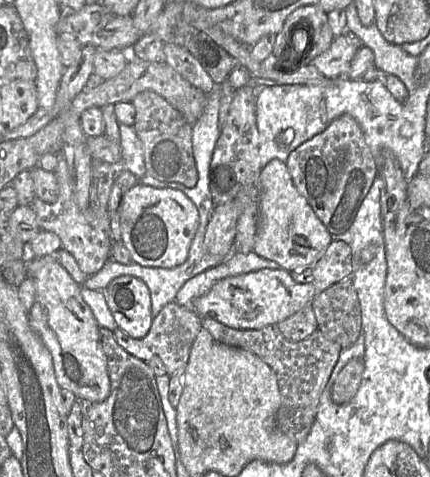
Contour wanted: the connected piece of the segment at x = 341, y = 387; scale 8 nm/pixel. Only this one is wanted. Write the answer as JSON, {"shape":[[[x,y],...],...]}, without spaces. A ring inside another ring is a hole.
{"shape":[[[358,358],[350,360],[343,367],[331,390],[331,399],[335,404],[346,404],[356,395],[361,384],[364,368],[364,360]]]}

